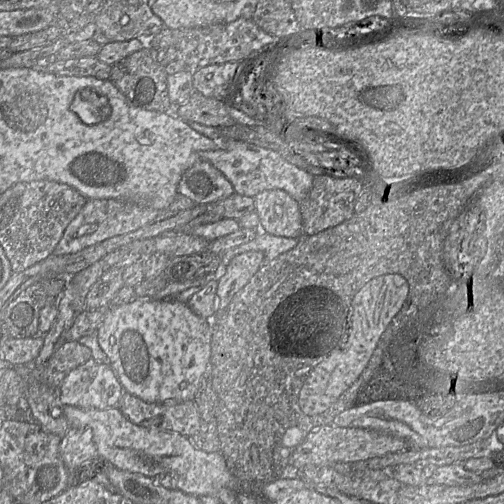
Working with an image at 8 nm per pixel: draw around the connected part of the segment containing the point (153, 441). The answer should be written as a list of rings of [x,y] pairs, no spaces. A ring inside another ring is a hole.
[[[64,405],[64,415],[70,428],[89,431],[98,456],[105,465],[147,476],[169,490],[202,497],[217,496],[224,487],[240,491],[240,482],[219,452],[198,449],[189,437],[174,431],[139,426],[131,422],[118,407],[98,410]]]

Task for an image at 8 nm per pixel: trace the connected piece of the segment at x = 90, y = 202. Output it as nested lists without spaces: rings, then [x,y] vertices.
[[[88,199],[66,227],[52,254],[74,254],[109,238],[133,232],[154,220],[160,212],[160,210],[118,199]]]

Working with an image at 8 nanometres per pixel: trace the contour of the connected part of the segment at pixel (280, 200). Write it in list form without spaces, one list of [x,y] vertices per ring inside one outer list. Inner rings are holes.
[[[281,189],[264,190],[254,197],[262,232],[299,238],[303,234],[300,204]]]

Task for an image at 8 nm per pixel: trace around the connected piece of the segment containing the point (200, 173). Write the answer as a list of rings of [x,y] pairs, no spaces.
[[[198,159],[182,175],[178,193],[191,199],[195,205],[206,205],[223,200],[235,193],[230,181],[223,173],[206,160]]]

